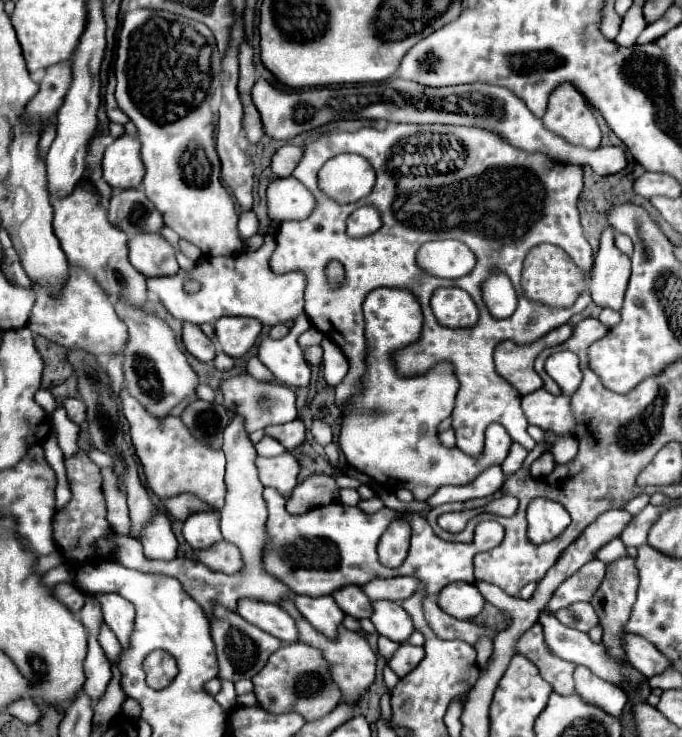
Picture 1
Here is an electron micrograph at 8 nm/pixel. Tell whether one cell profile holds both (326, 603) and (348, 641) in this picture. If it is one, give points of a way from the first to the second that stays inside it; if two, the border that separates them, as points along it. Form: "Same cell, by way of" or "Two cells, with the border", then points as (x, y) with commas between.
Two cells, with the border (293, 599), (302, 617), (308, 620), (315, 630), (324, 634), (327, 638), (336, 640), (339, 628), (342, 627)

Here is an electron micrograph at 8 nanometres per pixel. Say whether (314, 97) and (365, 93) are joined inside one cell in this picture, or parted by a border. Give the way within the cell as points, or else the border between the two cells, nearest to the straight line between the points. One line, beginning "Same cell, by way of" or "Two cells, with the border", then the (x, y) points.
Same cell, by way of (340, 93)

